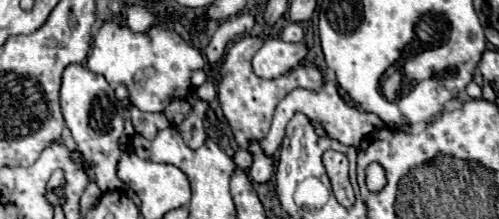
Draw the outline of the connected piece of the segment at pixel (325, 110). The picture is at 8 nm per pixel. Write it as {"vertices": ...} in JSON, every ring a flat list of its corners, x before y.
{"vertices":[[328,81,328,83,324,83,324,87,322,87,320,91,316,91,316,93,306,91,306,89,294,89,292,93,288,93,288,95,278,103,276,113,274,113,274,119,272,119,272,127,270,127,268,135,266,135,262,141,258,141,258,145,260,145,260,149,262,149,264,155,272,157,272,155,276,153,276,149,278,149,280,143,282,143,284,129,286,129,288,121,290,121,296,113,304,113,308,119,320,121,320,123,324,125,328,137,336,137,336,139,338,139,340,143,344,143,344,145,358,145,358,143,362,141,362,137,366,137,368,133,384,127,384,123,382,123,380,117,376,117,376,115,372,115,372,113,366,113,366,111,360,111,360,109,356,109,356,107,346,105,344,99,342,99,340,93,338,93,336,81]]}

